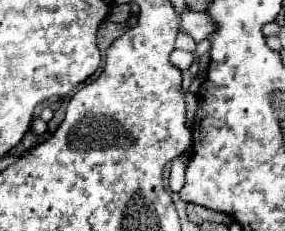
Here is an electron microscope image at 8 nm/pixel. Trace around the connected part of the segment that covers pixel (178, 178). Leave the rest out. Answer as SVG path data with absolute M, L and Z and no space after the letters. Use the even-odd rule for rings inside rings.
M174 160L172 170L170 170L170 190L172 192L180 192L180 188L184 186L184 172L186 172L186 164L182 160Z

